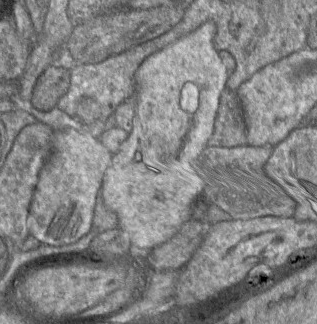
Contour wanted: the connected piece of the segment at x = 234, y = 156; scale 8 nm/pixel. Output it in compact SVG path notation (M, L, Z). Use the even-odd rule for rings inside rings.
M249 145L209 147L202 157L202 193L195 197L207 204L218 206L232 219L261 216L292 217L295 201L265 172L273 148Z

